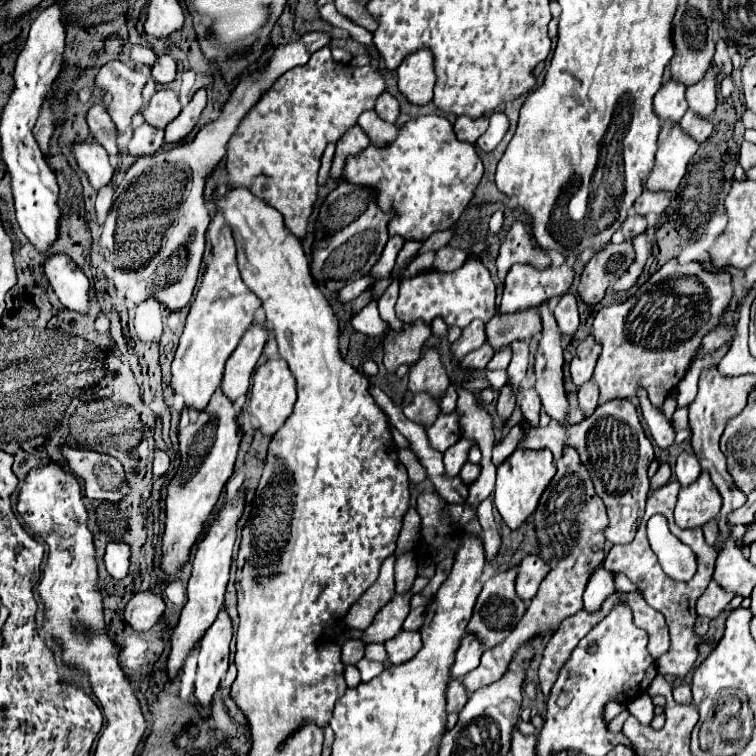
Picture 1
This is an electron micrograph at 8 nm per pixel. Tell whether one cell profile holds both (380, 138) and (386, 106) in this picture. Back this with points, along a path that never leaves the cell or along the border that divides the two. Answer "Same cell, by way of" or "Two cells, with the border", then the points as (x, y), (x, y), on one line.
Two cells, with the border (375, 110), (376, 114), (382, 120), (384, 120), (384, 122), (395, 124)

